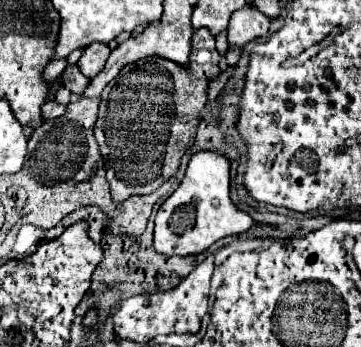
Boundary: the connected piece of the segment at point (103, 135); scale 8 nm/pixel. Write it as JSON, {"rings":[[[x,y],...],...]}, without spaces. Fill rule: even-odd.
{"rings":[[[198,29],[192,37],[190,65],[180,67],[162,57],[142,59],[128,65],[102,91],[100,115],[96,121],[96,141],[104,157],[106,179],[114,205],[122,205],[132,195],[156,191],[180,167],[182,155],[194,145],[198,123],[208,103],[208,85],[220,75],[220,53],[208,29]]]}

